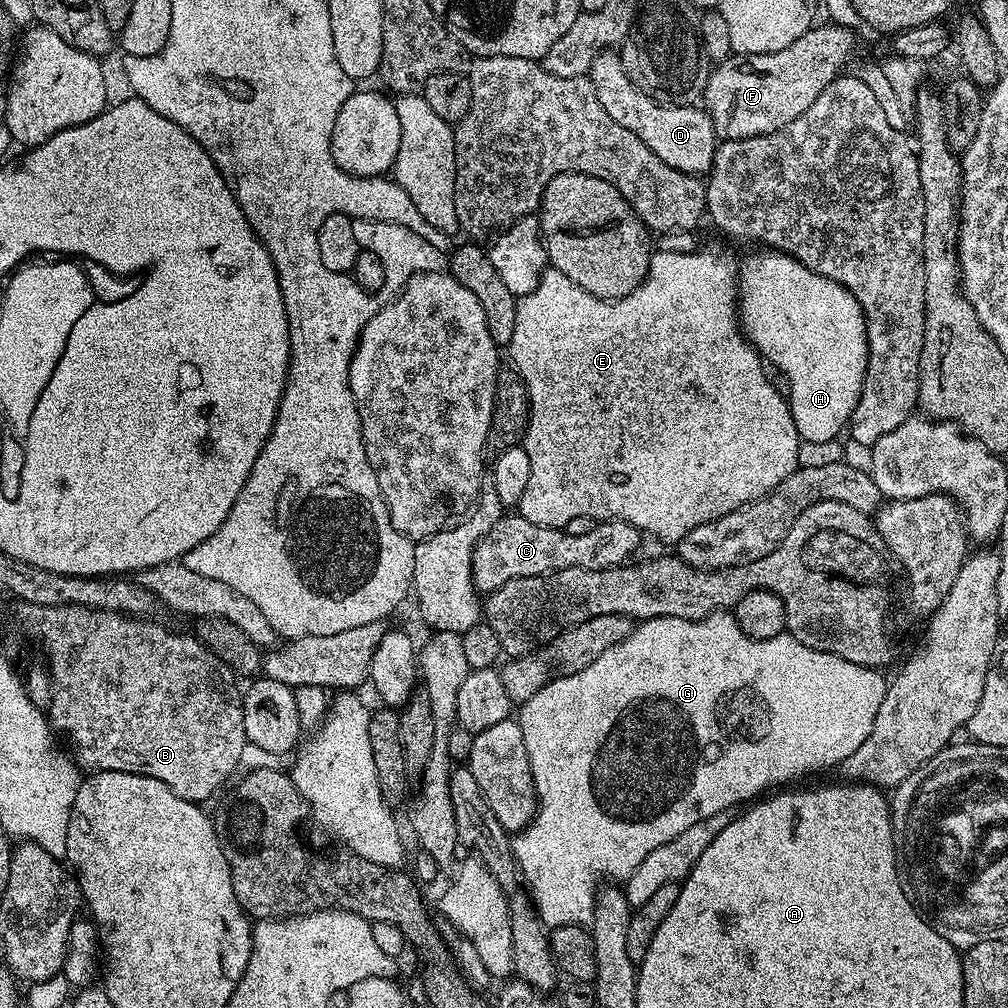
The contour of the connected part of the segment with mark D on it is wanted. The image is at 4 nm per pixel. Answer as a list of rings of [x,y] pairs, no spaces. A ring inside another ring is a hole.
[[[605,50],[596,55],[590,79],[594,94],[598,94],[598,102],[602,102],[602,110],[606,110],[618,126],[626,126],[626,130],[638,134],[638,138],[642,138],[642,142],[646,142],[646,146],[666,162],[666,166],[693,174],[711,172],[718,137],[707,111],[686,104],[662,104],[653,96],[646,95],[637,84],[630,82],[616,50]]]

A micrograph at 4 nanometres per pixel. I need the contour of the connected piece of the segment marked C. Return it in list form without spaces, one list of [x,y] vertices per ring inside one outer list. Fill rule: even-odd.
[[[518,514],[501,515],[500,520],[480,540],[472,559],[472,582],[480,594],[493,592],[514,578],[547,576],[549,572],[567,568],[603,570],[623,565],[624,560],[640,544],[642,533],[625,520],[602,520],[593,523],[589,532],[575,536],[564,528],[547,528],[526,522]]]

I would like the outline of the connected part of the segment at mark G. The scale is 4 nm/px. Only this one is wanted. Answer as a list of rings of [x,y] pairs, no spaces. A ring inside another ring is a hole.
[[[728,610],[712,612],[701,620],[655,616],[653,620],[637,623],[629,636],[610,646],[610,650],[598,654],[598,658],[594,658],[586,670],[578,670],[569,676],[557,675],[538,690],[540,696],[548,700],[548,720],[552,720],[552,724],[620,724],[620,736],[528,736],[525,746],[538,807],[531,824],[523,829],[524,848],[520,848],[519,860],[528,864],[526,876],[536,880],[535,886],[540,888],[540,892],[552,892],[552,896],[560,896],[560,920],[576,920],[581,926],[591,925],[600,876],[631,876],[642,858],[650,854],[650,850],[666,846],[666,842],[690,830],[694,822],[719,812],[728,812],[731,804],[743,805],[759,797],[767,784],[780,786],[785,783],[783,780],[787,776],[796,776],[799,772],[816,772],[819,768],[832,768],[835,764],[836,767],[843,765],[844,760],[850,758],[850,754],[854,754],[862,742],[866,742],[874,726],[878,706],[882,706],[882,698],[888,689],[886,680],[880,674],[875,668],[855,664],[829,652],[814,650],[790,634],[765,640],[750,638],[736,621],[735,615]],[[568,896],[584,896],[584,900],[568,900]]]

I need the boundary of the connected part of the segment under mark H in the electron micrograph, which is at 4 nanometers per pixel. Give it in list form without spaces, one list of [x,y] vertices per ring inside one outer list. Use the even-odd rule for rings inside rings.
[[[775,250],[759,251],[754,253],[753,256],[746,257],[744,264],[742,260],[738,268],[738,319],[740,322],[740,331],[748,337],[748,341],[756,347],[756,351],[760,353],[761,357],[773,369],[776,367],[788,379],[786,399],[791,407],[794,426],[798,430],[801,441],[830,442],[841,435],[840,431],[843,433],[847,429],[848,420],[852,416],[854,406],[858,406],[860,395],[862,394],[864,375],[866,374],[866,366],[868,365],[868,335],[866,334],[864,312],[861,310],[858,301],[854,298],[854,294],[850,294],[850,290],[846,290],[838,282],[834,282],[830,278],[826,278],[806,266],[802,266],[802,262],[798,262],[792,256],[787,256],[784,252],[777,252]]]

